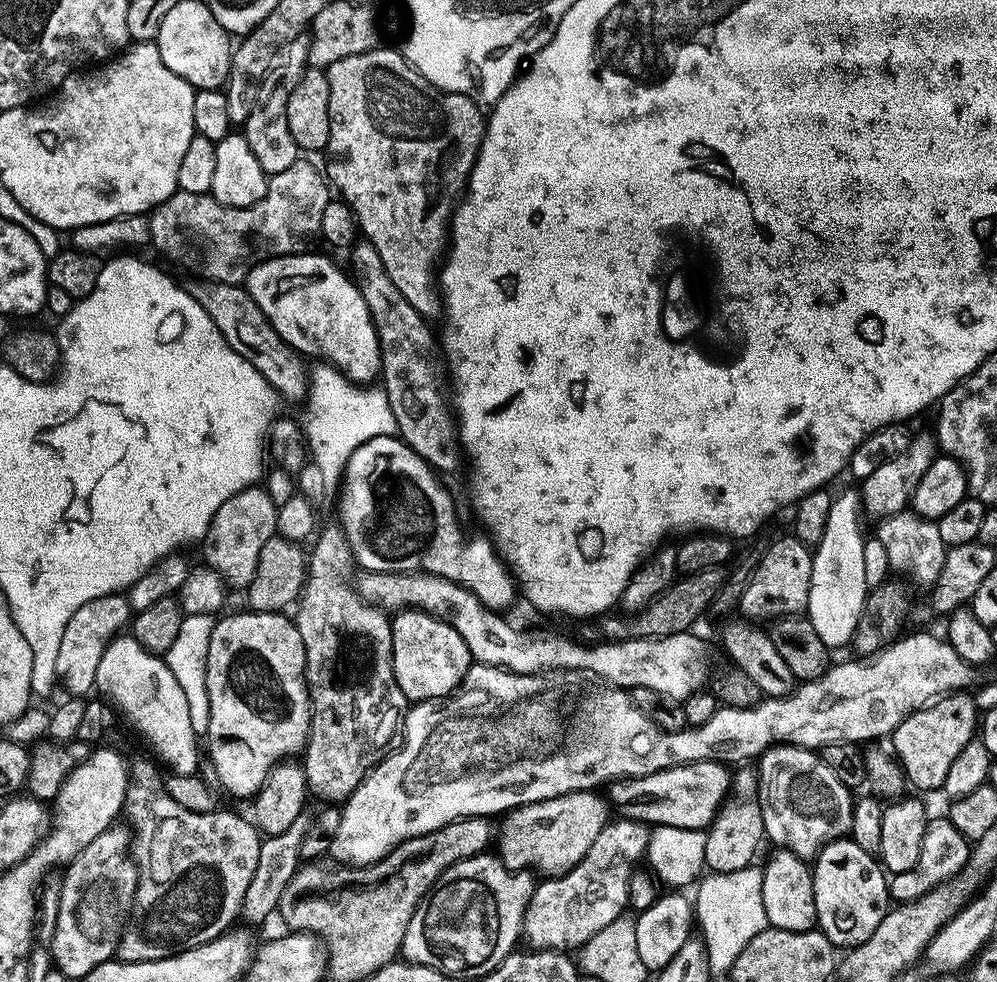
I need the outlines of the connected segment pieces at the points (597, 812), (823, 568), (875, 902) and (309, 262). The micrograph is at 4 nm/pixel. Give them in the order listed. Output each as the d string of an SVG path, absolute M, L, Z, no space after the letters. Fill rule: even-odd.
M596 790L571 792L565 796L533 804L523 804L521 808L512 809L499 821L499 823L501 822L500 828L498 824L500 860L509 870L527 870L533 874L541 872L539 875L544 878L566 874L574 866L578 866L578 862L582 862L586 850L590 850L590 846L594 846L594 838L598 838L598 834L602 834L605 824L609 823L608 804L599 796L600 794Z
M859 491L837 495L826 518L826 534L822 534L822 542L815 545L812 554L806 618L814 626L818 638L822 638L822 642L830 650L836 650L843 644L844 647L851 645L852 635L858 626L858 618L864 613L864 603L870 591L866 586L862 559L862 546L866 536L865 533L860 533L857 523L861 508L862 496Z
M851 838L830 842L815 858L812 868L816 922L819 931L830 938L837 949L857 948L890 911L890 880L879 859L862 850Z
M305 250L253 264L246 287L289 346L308 358L320 356L316 358L339 368L349 379L372 382L381 375L379 340L359 286L343 270L334 261Z

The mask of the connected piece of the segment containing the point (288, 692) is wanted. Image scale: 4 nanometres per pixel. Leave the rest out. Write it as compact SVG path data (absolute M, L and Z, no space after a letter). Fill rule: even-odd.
M243 611L237 616L221 615L210 634L205 670L209 694L206 756L212 759L216 776L230 795L251 798L260 791L273 768L289 758L299 757L307 749L308 736L312 733L312 700L308 696L308 681L304 678L306 650L295 623L278 612Z

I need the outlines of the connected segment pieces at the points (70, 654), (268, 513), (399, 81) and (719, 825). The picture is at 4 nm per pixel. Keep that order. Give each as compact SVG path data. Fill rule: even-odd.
M124 594L92 598L74 614L70 614L70 622L66 622L66 630L62 630L62 642L58 645L58 662L56 678L59 687L65 688L69 697L87 697L96 687L98 662L102 662L102 654L106 654L106 646L115 640L129 627L132 607Z
M260 486L247 488L226 498L226 502L218 506L203 538L203 563L219 572L231 587L233 584L240 590L247 589L248 583L254 578L254 569L258 566L258 554L262 554L262 546L266 546L271 536L277 535L276 509L268 491Z
M377 46L366 50L362 54L350 54L350 58L342 58L338 62L334 62L326 71L330 82L330 138L326 149L326 157L328 156L326 179L335 191L336 188L340 191L337 192L339 199L343 200L351 208L352 215L358 221L358 228L362 233L363 239L373 244L379 257L382 258L382 263L387 273L390 274L390 279L392 279L395 286L398 286L403 297L423 317L432 318L432 315L435 313L437 315L440 310L440 300L437 285L434 283L434 273L437 271L438 261L446 248L446 237L450 232L449 224L450 217L454 211L454 201L465 191L468 175L472 172L476 155L480 149L480 143L484 137L486 127L485 113L480 113L483 112L481 105L477 104L473 97L463 96L457 92L443 93L440 89L435 88L426 78L422 78L422 74L418 74L416 68L413 68L408 63L403 51L397 49L395 52L392 48ZM439 196L440 201L436 204L437 228L424 228L424 219L428 216L428 207L431 206L432 200L438 199Z
M750 766L739 767L733 773L729 798L706 832L705 865L712 872L733 872L749 867L753 863L752 858L760 842L764 840L764 823L760 801L757 798L758 780L757 771Z

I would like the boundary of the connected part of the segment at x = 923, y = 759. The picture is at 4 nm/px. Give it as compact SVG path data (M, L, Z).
M956 690L932 701L927 708L912 712L892 732L890 743L899 765L904 769L904 778L909 785L924 792L943 789L946 774L958 754L974 739L978 732L977 701L967 691Z

